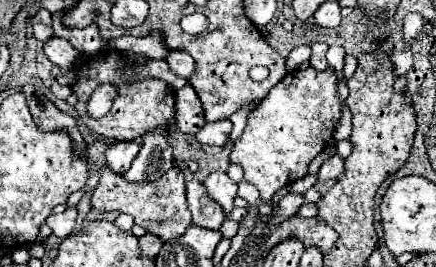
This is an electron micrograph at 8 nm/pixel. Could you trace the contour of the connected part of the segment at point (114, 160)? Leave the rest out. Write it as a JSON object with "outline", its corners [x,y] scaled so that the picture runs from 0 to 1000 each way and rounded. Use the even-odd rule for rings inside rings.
{"outline":[[[282,528],[282,536],[259,536],[245,551],[241,588],[245,588],[245,618],[264,640],[264,648],[287,648],[300,625],[300,603],[310,596],[319,566],[319,536],[314,528]]]}

